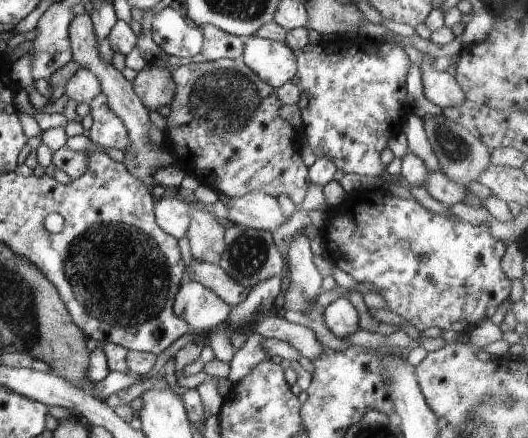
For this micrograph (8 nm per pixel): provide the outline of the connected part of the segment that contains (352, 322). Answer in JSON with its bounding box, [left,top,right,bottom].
[323,297,361,339]

